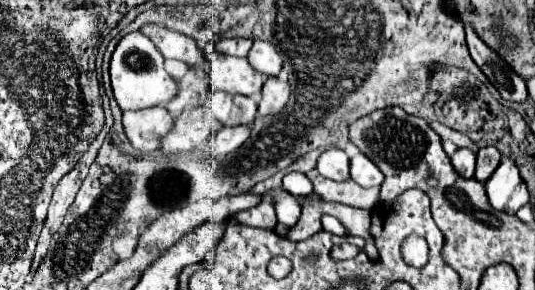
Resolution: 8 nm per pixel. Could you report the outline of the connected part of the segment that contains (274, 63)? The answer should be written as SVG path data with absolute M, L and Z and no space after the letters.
M254 39L254 45L248 53L248 61L256 71L264 75L278 75L282 69L280 53L270 41L262 41L262 39Z

